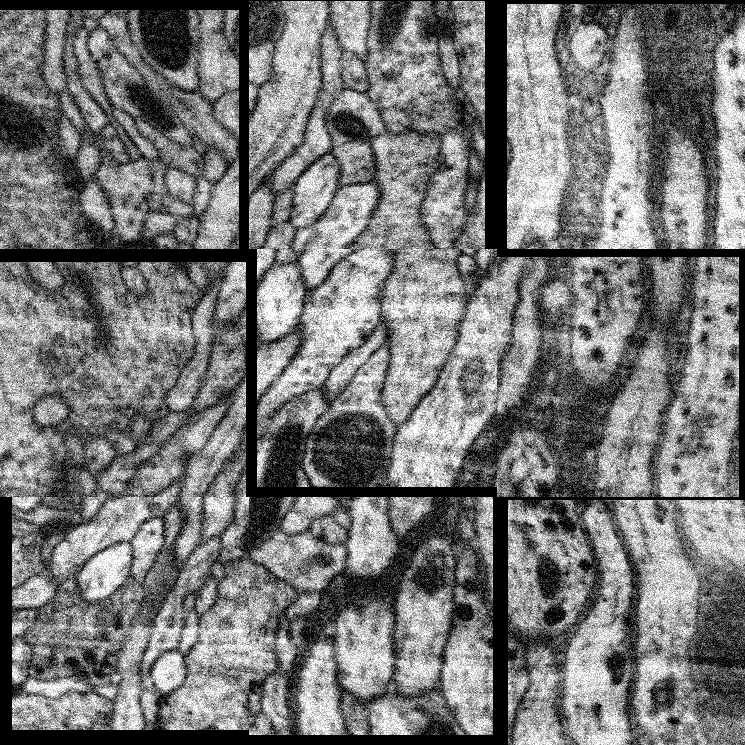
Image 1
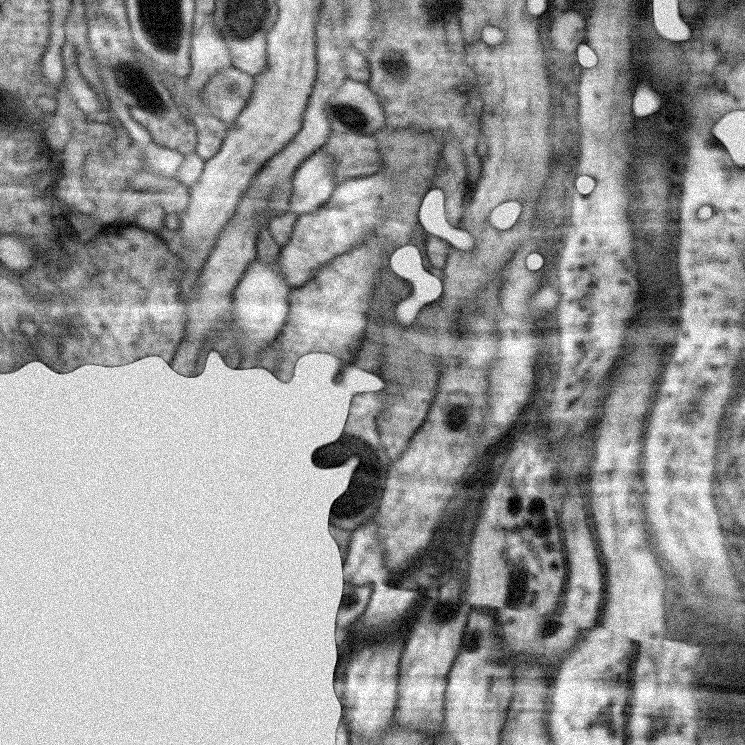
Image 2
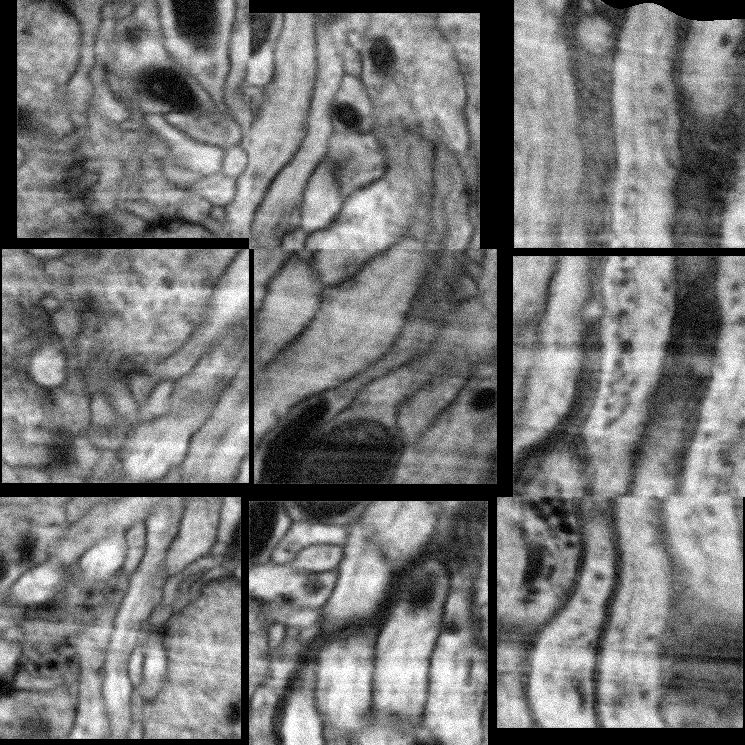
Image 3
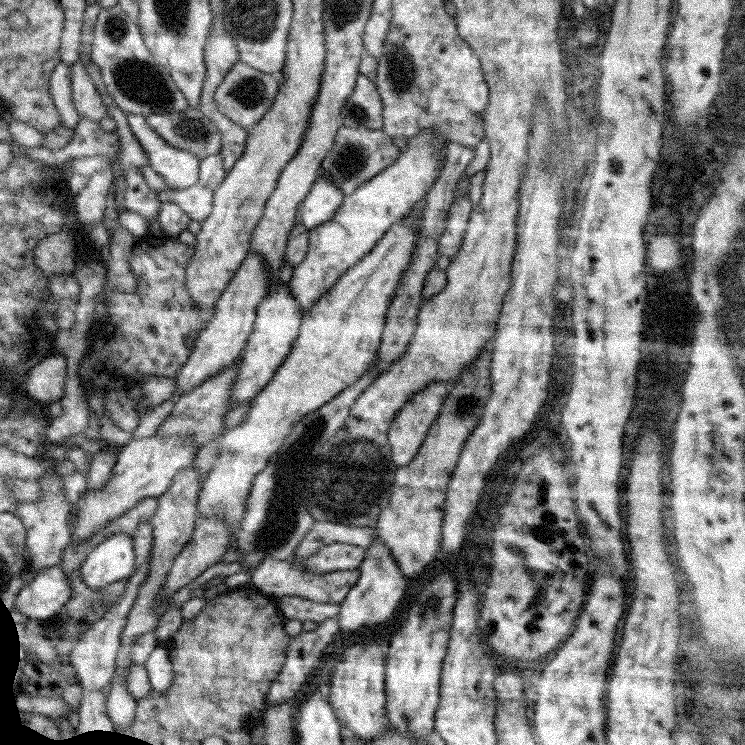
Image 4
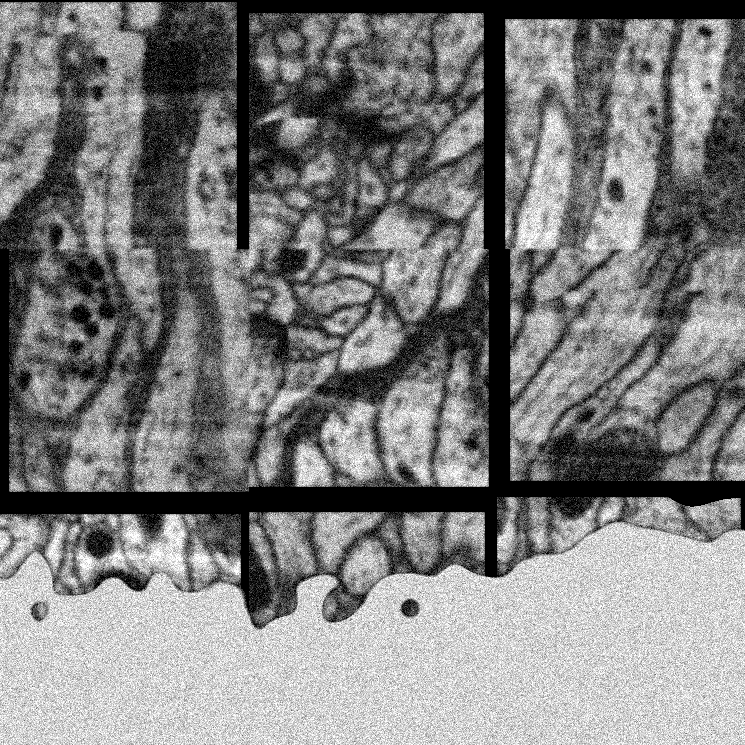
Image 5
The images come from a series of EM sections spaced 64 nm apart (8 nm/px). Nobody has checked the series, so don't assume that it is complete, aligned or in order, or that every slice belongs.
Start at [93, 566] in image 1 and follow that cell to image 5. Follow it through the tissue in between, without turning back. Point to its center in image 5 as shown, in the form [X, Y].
[368, 570]

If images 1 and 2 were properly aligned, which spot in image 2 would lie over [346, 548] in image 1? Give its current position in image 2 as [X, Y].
[372, 588]

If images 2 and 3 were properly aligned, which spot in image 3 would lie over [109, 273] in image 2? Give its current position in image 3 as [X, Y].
[138, 259]

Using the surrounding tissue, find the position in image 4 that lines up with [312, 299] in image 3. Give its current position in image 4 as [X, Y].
[296, 316]

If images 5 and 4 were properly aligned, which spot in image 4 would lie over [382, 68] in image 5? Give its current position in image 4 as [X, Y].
[142, 310]

